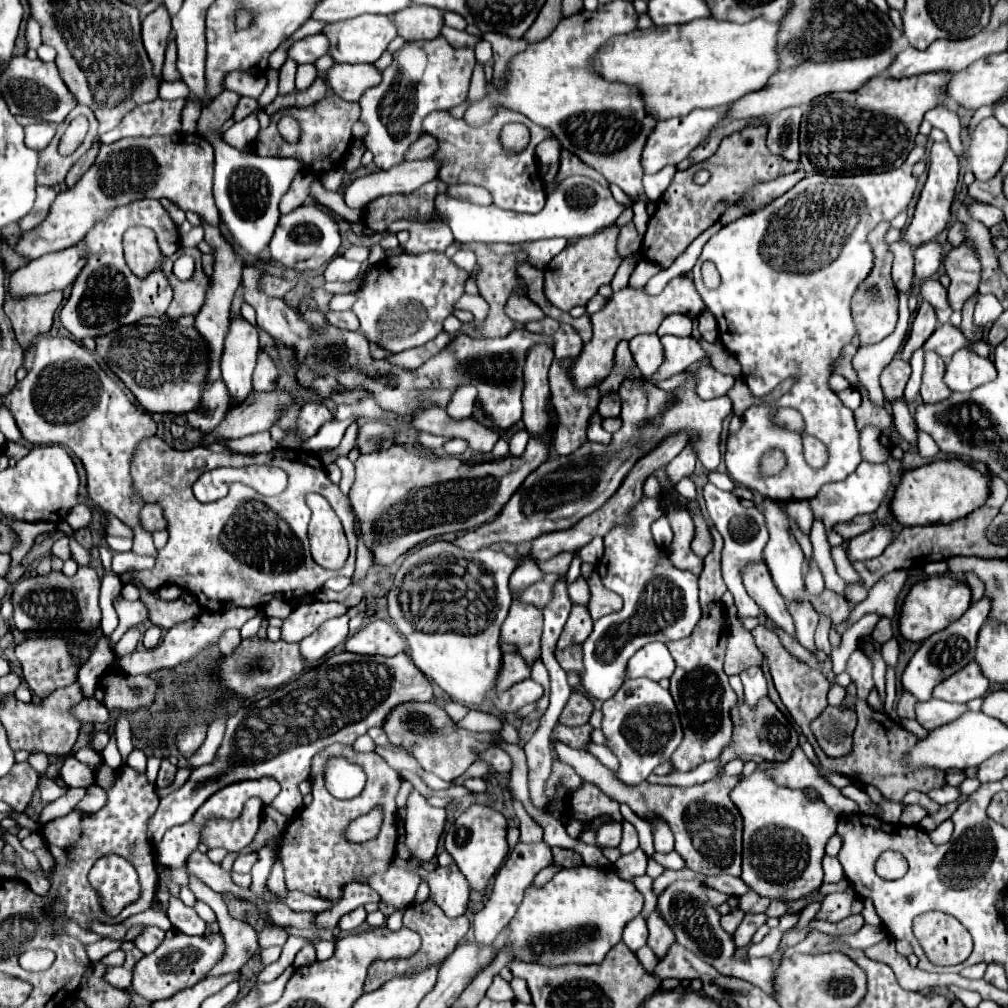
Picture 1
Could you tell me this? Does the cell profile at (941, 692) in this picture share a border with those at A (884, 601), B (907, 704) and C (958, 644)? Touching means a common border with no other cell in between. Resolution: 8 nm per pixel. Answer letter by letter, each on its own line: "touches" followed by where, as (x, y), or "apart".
A: apart
B: apart
C: touches (950, 676)

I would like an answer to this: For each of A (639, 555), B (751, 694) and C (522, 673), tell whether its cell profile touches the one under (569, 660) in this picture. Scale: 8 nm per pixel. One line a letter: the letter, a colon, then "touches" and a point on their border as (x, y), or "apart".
A: touches (583, 660)
B: apart
C: apart

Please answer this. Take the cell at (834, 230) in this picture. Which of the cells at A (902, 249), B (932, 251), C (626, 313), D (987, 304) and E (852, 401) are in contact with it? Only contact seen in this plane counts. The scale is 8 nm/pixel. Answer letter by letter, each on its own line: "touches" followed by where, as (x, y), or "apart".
A: apart
B: apart
C: touches (698, 291)
D: apart
E: touches (843, 402)

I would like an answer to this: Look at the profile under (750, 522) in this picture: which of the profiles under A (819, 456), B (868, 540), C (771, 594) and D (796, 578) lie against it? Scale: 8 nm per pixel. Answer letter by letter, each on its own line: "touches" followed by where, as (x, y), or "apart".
A: apart
B: apart
C: touches (744, 585)
D: touches (767, 533)

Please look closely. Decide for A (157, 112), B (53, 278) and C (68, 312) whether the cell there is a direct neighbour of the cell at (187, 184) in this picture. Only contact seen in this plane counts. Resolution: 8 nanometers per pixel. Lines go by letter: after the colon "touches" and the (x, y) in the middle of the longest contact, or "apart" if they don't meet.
A: touches (140, 136)
B: touches (54, 251)
C: touches (118, 207)

